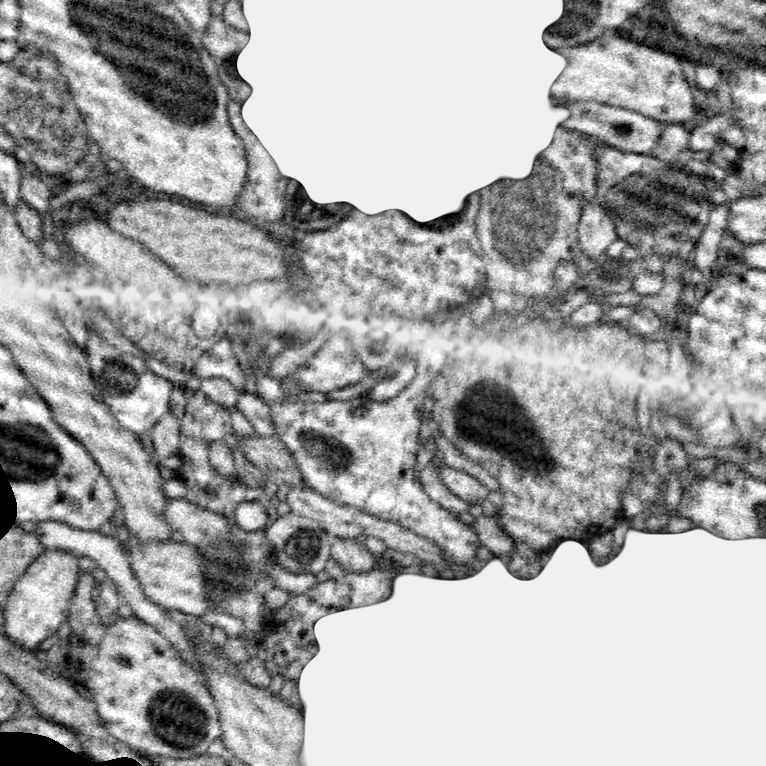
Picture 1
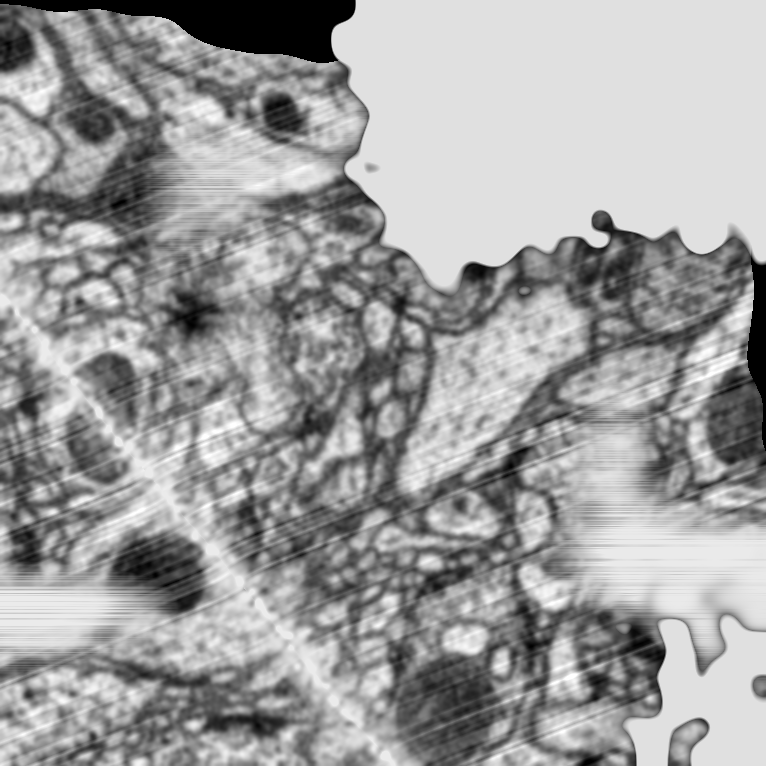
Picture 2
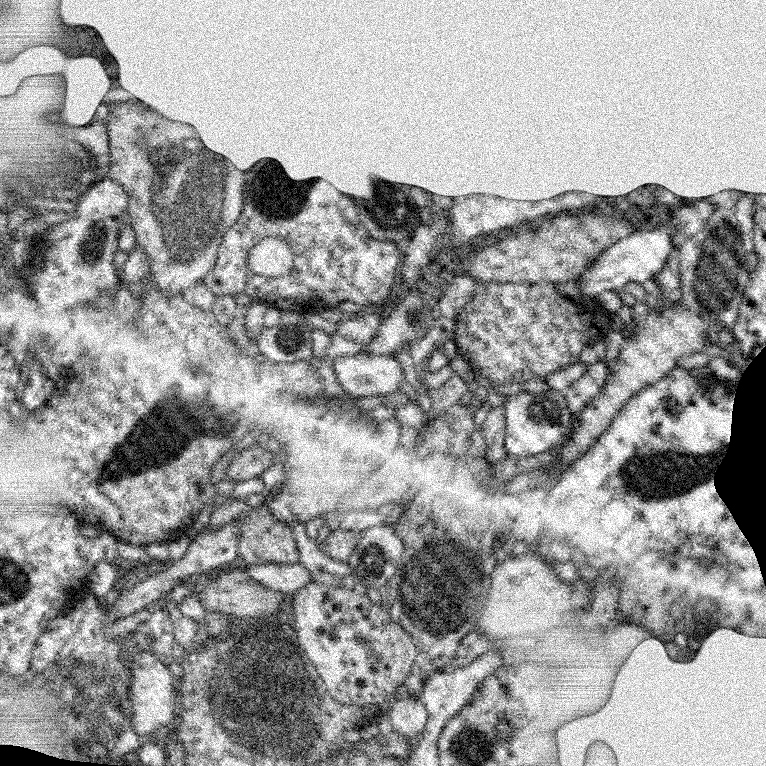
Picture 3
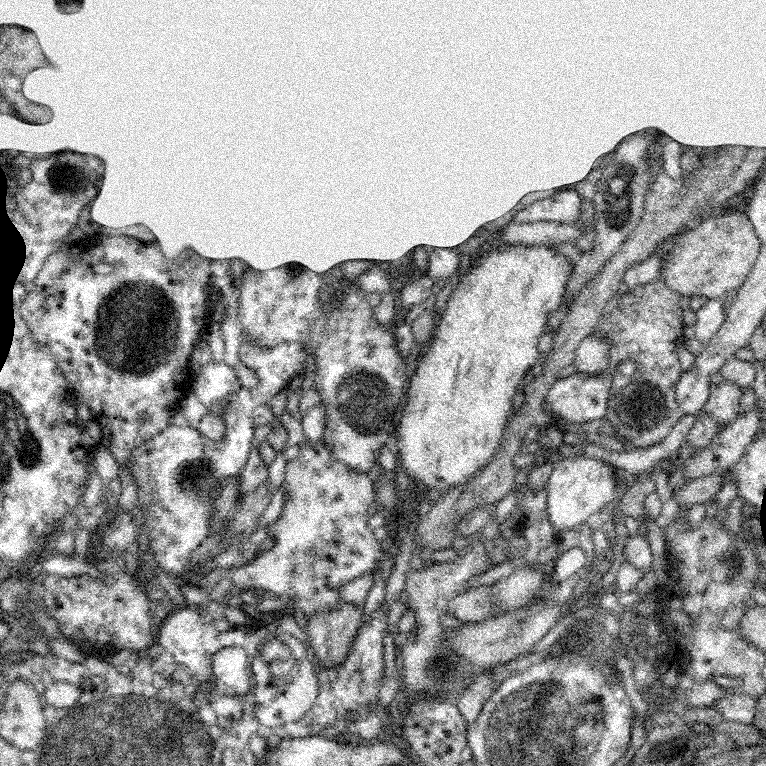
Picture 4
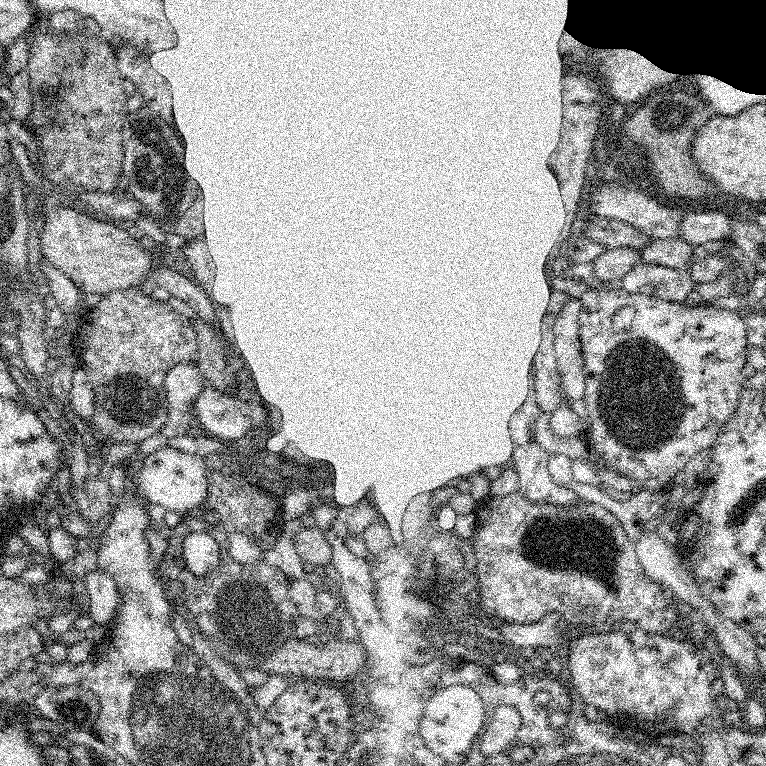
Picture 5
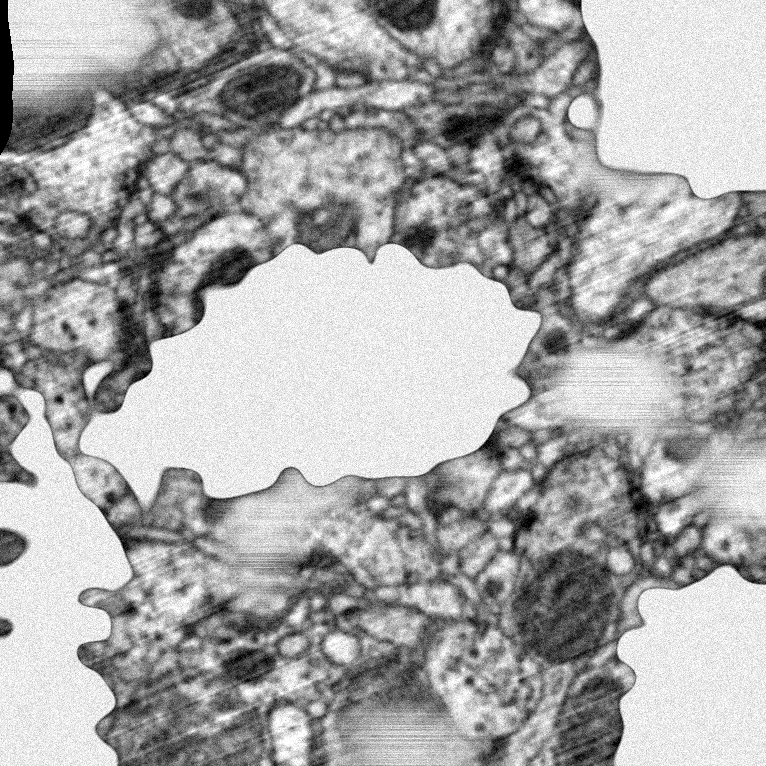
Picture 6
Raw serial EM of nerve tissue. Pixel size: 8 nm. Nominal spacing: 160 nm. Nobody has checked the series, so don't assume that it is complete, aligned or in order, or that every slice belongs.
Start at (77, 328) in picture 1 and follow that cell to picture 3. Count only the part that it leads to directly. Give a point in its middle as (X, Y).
(578, 395)

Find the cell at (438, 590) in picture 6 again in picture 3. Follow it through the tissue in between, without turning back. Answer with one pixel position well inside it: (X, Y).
(289, 578)

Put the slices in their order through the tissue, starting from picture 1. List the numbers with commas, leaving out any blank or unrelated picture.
1, 3, 6, 2, 5, 4

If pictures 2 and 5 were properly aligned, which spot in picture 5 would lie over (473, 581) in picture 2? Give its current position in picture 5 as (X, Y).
(238, 485)

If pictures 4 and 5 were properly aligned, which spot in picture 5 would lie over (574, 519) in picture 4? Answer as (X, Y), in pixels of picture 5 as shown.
(186, 519)

